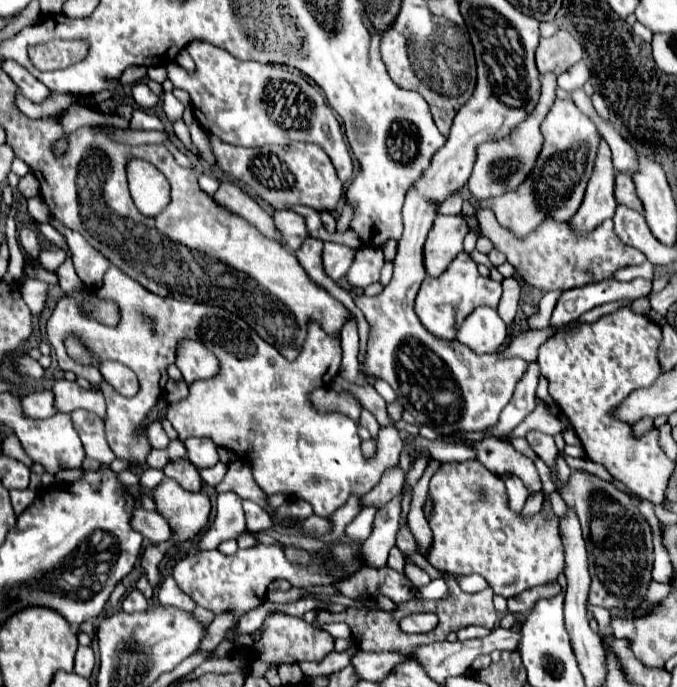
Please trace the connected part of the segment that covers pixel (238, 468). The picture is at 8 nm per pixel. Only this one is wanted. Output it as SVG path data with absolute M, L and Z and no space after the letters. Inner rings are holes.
M235 460L229 464L225 480L215 488L217 492L235 492L241 498L249 498L257 502L263 510L267 510L267 494L257 486L257 482L251 476L251 470L245 462Z

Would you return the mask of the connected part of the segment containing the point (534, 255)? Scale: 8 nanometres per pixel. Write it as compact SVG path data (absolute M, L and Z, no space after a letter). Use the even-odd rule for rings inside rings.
M479 208L477 218L481 234L487 236L495 244L495 248L507 256L507 262L511 262L519 270L519 276L525 278L525 282L543 292L569 290L589 282L609 280L615 276L617 270L645 262L639 250L623 246L623 242L619 242L617 234L613 232L611 220L603 220L593 232L581 236L574 232L569 222L547 218L531 234L519 238L509 228L501 226L489 208Z

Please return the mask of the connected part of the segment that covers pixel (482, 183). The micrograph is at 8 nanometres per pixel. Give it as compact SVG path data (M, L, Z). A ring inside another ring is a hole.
M553 72L543 74L541 76L541 100L539 100L537 108L533 110L533 114L525 122L521 122L519 130L515 130L507 138L501 138L495 142L485 142L483 146L479 146L473 174L469 178L469 190L477 200L497 198L497 196L505 194L507 190L517 190L527 180L527 176L531 174L531 170L537 162L541 146L543 146L543 136L539 132L539 126L541 126L541 120L545 118L547 110L551 108L551 102L555 102L555 88L557 88L557 74L553 74Z

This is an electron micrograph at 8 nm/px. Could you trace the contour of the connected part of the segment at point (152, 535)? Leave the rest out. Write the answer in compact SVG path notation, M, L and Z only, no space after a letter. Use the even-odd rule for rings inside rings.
M141 506L133 510L131 526L151 542L165 542L169 540L169 534L171 534L169 532L171 528L167 526L165 518L161 518L157 512L147 512Z

